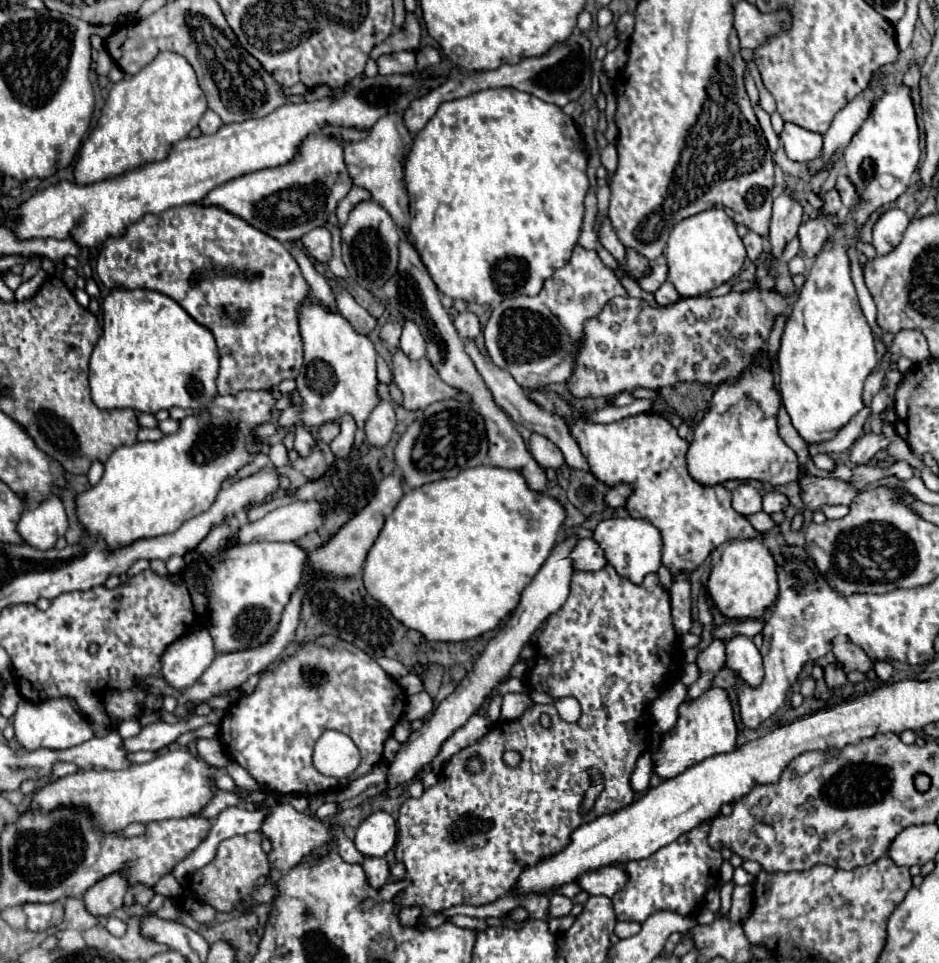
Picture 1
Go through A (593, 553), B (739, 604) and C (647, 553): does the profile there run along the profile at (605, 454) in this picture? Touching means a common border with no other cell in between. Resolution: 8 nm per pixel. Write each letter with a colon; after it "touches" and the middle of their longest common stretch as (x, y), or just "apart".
A: apart
B: touches (731, 540)
C: touches (655, 527)

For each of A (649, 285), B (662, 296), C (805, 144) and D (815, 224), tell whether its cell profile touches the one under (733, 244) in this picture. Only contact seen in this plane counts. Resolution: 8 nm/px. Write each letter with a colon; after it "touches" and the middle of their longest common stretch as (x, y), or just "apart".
A: touches (667, 267)
B: touches (674, 287)
C: apart
D: apart

